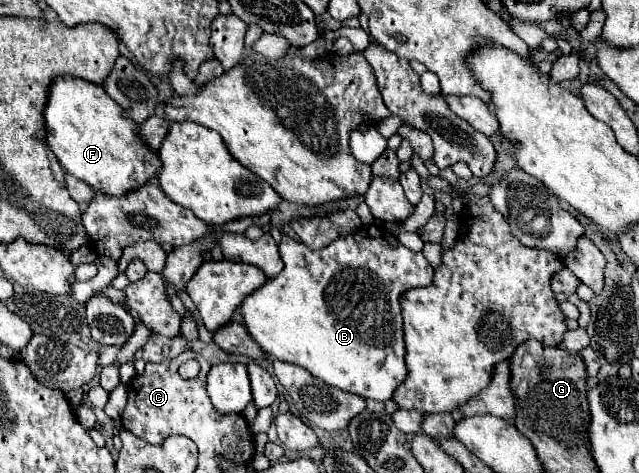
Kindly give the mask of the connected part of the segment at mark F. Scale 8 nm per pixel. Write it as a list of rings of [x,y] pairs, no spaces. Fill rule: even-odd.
[[[69,75],[57,77],[49,89],[45,121],[47,121],[47,143],[49,143],[51,151],[57,155],[63,169],[67,173],[75,175],[77,179],[85,181],[99,193],[105,193],[111,197],[127,195],[129,191],[135,191],[135,189],[143,187],[145,183],[149,183],[161,171],[163,163],[159,161],[159,155],[155,151],[151,151],[151,147],[145,141],[141,141],[139,125],[133,119],[123,117],[123,109],[99,85],[85,83],[77,77],[69,77]]]

